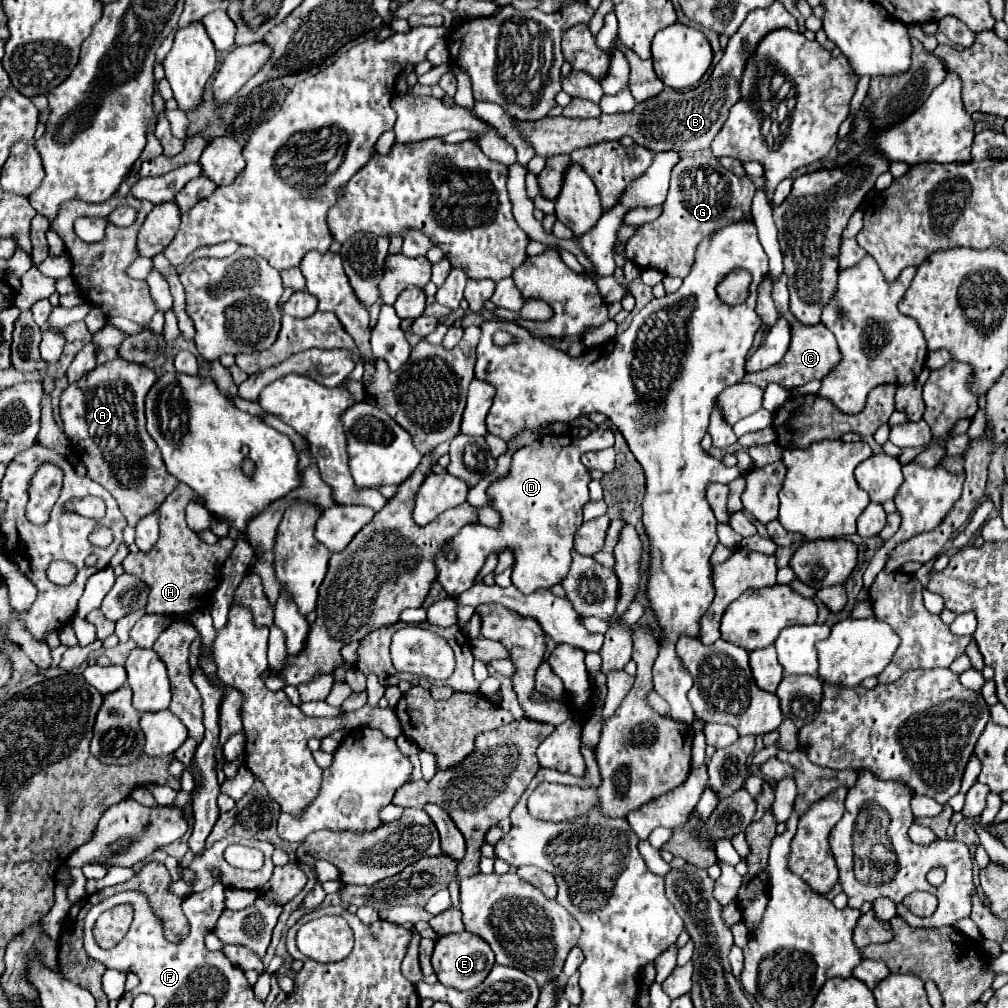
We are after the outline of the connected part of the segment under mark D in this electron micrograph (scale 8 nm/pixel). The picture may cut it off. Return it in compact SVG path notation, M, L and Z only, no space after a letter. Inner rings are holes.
M596 429L592 431L588 437L572 437L572 435L550 435L548 443L544 439L536 441L530 447L522 447L512 455L512 465L508 475L496 479L488 489L488 497L492 501L492 507L500 513L500 525L494 527L486 527L482 523L470 523L464 525L444 547L442 551L436 555L436 571L438 577L436 581L446 589L446 593L450 597L458 597L462 591L466 591L468 587L472 587L470 583L474 583L478 571L482 569L484 561L488 555L492 553L502 553L504 549L512 549L514 553L514 569L512 569L512 583L522 591L522 593L532 593L540 587L550 589L552 585L560 583L568 569L570 569L570 553L572 553L572 539L574 533L578 529L578 525L582 523L582 505L588 503L588 483L590 473L588 469L580 463L582 453L586 451L600 451L606 447L614 445L614 433L610 429ZM456 551L456 561L450 563L448 561L448 553Z

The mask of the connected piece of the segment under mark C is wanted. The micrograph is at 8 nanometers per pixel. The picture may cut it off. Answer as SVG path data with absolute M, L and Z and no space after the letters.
M792 321L792 345L790 345L788 353L782 357L782 361L768 367L768 369L746 373L742 381L754 383L762 389L768 383L778 383L784 389L794 389L794 387L804 385L808 381L822 379L840 359L842 359L842 353L836 345L836 337L832 335L832 331L828 331L824 325L800 325L798 321Z

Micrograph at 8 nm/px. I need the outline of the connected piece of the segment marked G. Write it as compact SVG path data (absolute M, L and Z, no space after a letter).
M682 155L680 163L672 171L670 191L662 215L640 227L640 233L626 243L624 257L640 269L658 269L668 277L684 279L690 273L694 253L706 235L752 217L750 205L754 191L756 187L750 177L736 177L730 169L722 167L716 157Z

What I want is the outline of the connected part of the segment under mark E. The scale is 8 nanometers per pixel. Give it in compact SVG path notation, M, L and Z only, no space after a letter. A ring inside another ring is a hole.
M462 931L456 935L452 933L452 935L444 935L444 937L436 939L436 947L432 953L432 967L434 967L438 981L446 987L452 987L458 991L472 989L486 979L492 965L494 965L494 953L490 949L490 945L468 931Z

